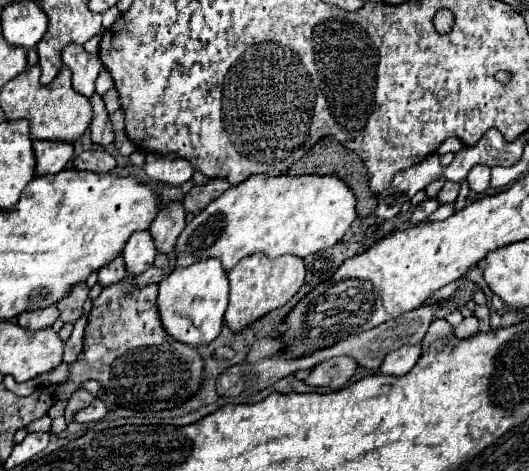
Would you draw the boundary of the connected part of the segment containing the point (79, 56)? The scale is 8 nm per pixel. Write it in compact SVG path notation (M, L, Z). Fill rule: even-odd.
M71 43L63 49L63 63L73 73L73 87L85 97L91 97L95 93L95 79L103 67L101 59L87 53L81 45Z

